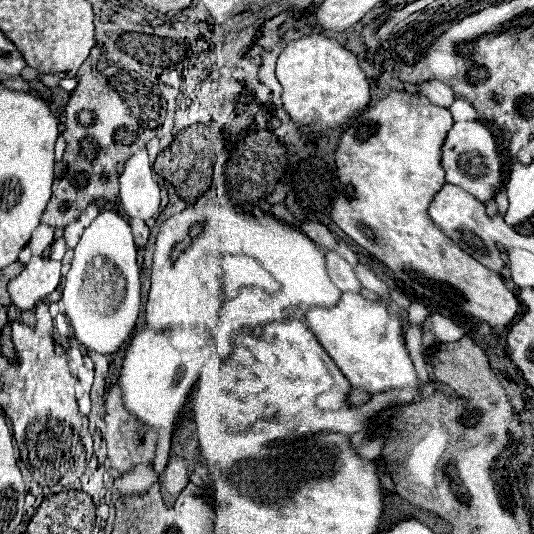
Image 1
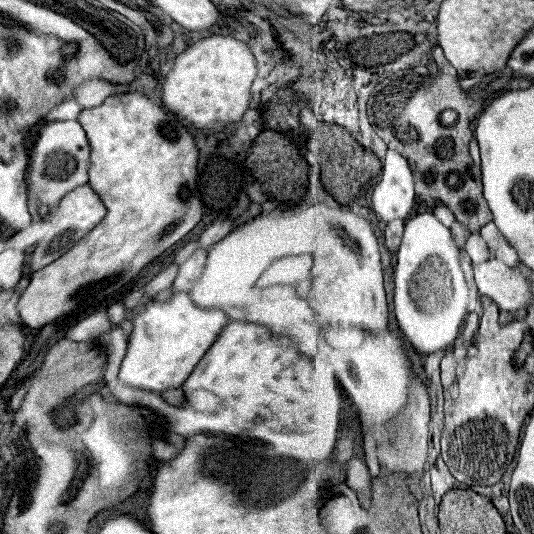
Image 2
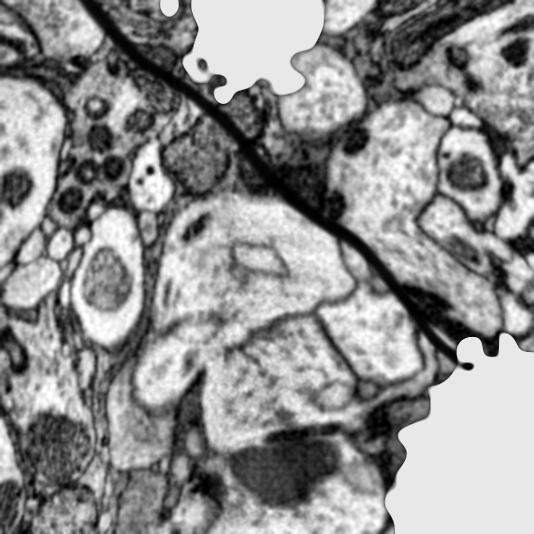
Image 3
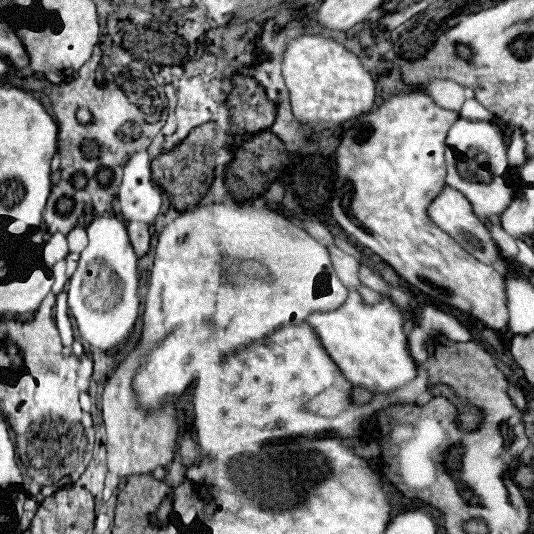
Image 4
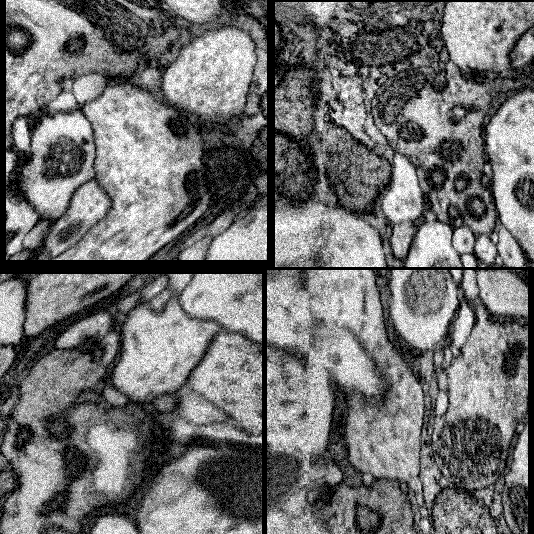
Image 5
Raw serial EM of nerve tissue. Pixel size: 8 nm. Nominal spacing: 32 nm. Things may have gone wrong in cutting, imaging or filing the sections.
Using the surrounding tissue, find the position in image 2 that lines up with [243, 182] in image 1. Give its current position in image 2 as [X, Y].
[290, 182]

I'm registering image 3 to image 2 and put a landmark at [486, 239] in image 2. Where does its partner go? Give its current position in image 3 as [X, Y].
[51, 235]

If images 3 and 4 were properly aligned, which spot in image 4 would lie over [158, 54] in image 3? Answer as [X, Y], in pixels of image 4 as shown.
[170, 42]

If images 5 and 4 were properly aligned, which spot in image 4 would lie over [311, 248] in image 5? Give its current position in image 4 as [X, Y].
[229, 247]

